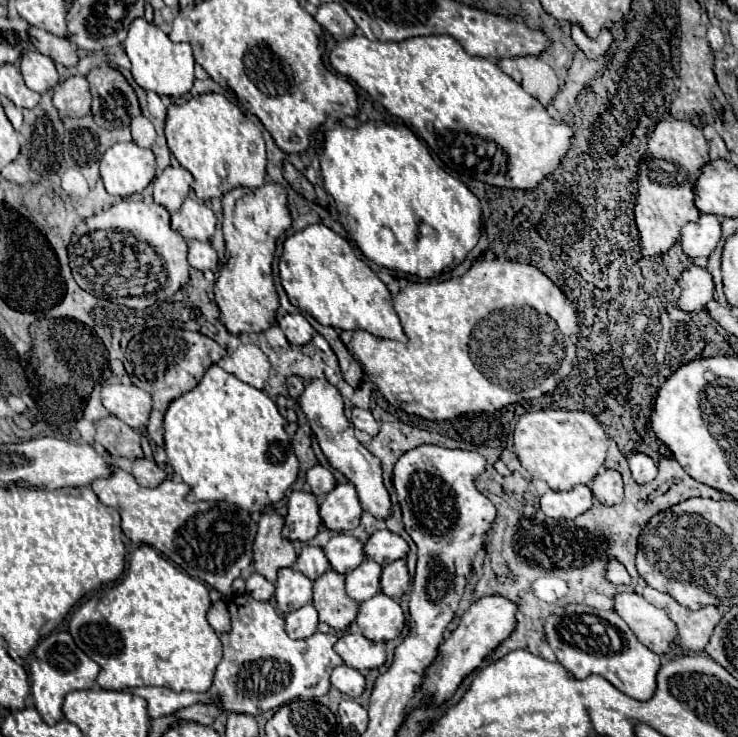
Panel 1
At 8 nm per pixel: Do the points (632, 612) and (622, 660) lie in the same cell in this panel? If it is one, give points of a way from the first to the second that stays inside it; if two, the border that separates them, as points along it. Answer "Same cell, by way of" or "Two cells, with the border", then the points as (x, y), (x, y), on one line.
Two cells, with the border (615, 613), (625, 621), (629, 629), (634, 633), (634, 636), (639, 640), (639, 643), (642, 643), (647, 649), (654, 651), (663, 658)

